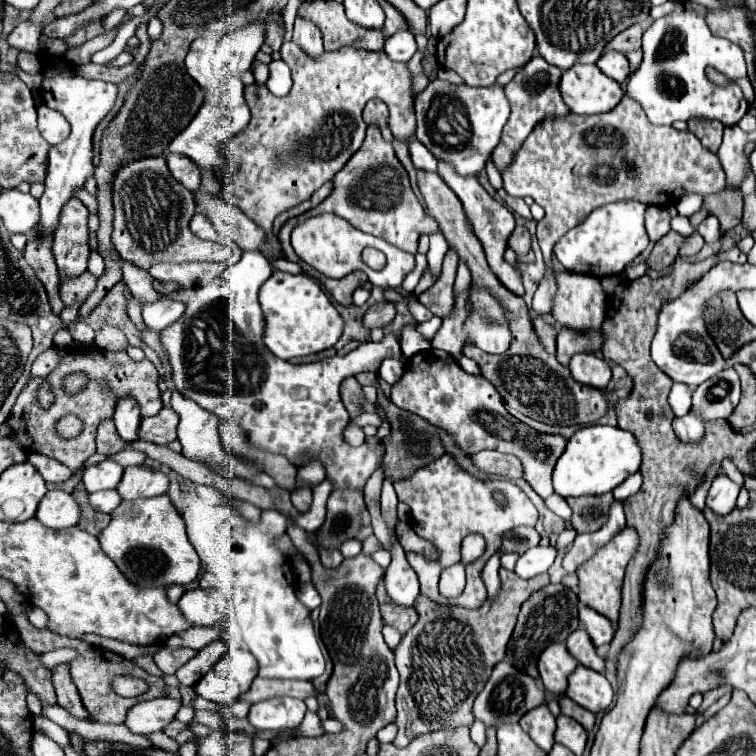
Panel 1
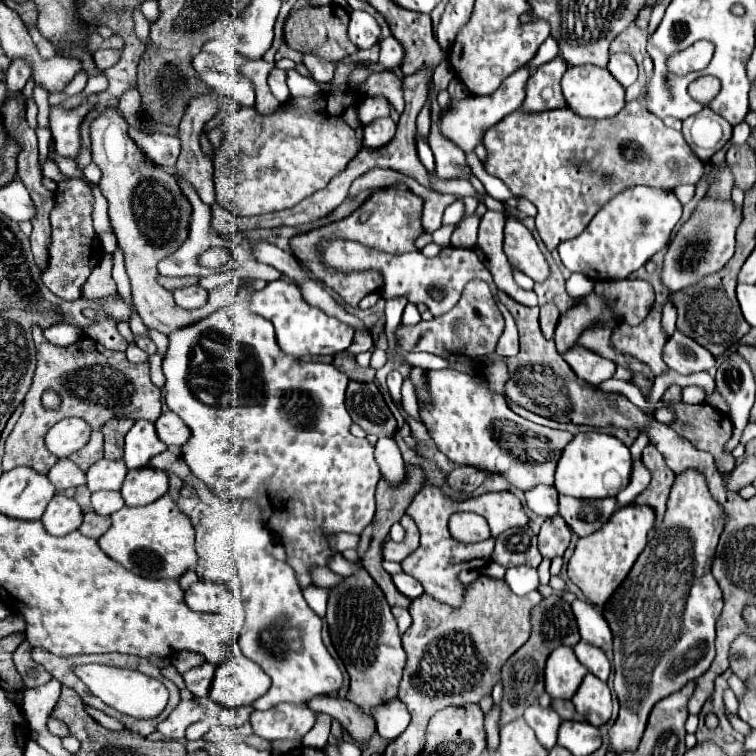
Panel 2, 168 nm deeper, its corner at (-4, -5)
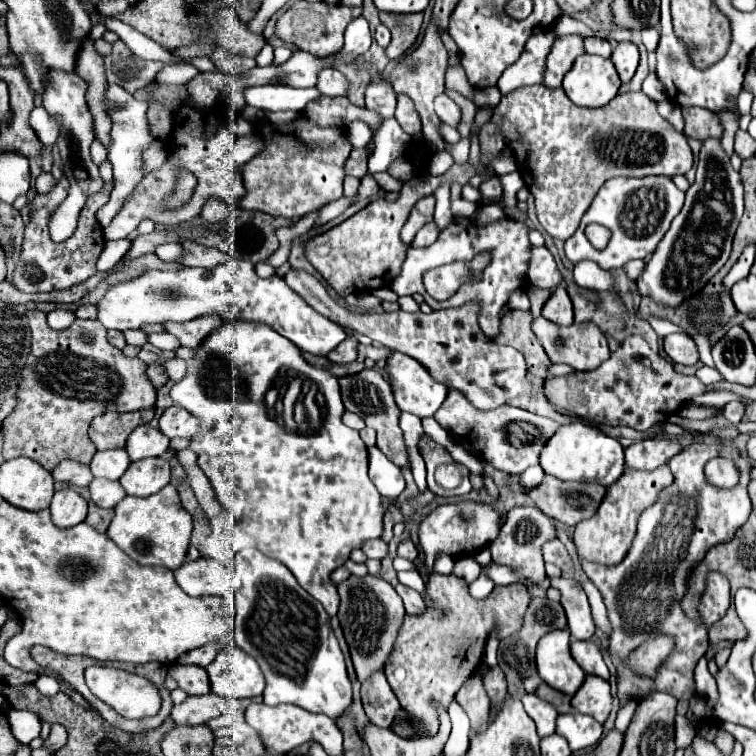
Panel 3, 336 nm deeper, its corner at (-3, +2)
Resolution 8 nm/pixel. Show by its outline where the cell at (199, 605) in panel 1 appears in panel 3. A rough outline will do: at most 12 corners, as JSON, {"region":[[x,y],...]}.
{"region":[[199,557],[175,571],[191,595],[233,593],[231,573],[217,561]]}

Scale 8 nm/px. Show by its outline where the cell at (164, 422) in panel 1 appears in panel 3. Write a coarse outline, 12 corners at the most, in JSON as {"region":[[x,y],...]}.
{"region":[[173,405],[159,417],[169,437],[193,437],[197,417]]}

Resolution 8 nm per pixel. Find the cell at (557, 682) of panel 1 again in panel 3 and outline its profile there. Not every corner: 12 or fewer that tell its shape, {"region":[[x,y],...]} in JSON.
{"region":[[555,629],[537,645],[539,677],[573,695],[585,679]]}

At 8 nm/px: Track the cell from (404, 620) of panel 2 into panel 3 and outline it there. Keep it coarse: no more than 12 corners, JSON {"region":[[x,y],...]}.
{"region":[[401,585],[395,587],[409,615],[425,611],[417,591]]}

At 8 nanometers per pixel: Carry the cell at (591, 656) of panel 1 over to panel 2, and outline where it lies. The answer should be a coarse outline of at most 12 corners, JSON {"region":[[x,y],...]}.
{"region":[[586,642],[574,654],[602,682],[610,676],[610,660],[600,648]]}

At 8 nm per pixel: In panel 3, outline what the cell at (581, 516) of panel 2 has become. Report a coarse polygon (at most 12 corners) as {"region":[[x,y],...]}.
{"region":[[545,475],[531,501],[565,525],[601,505],[607,489]]}

